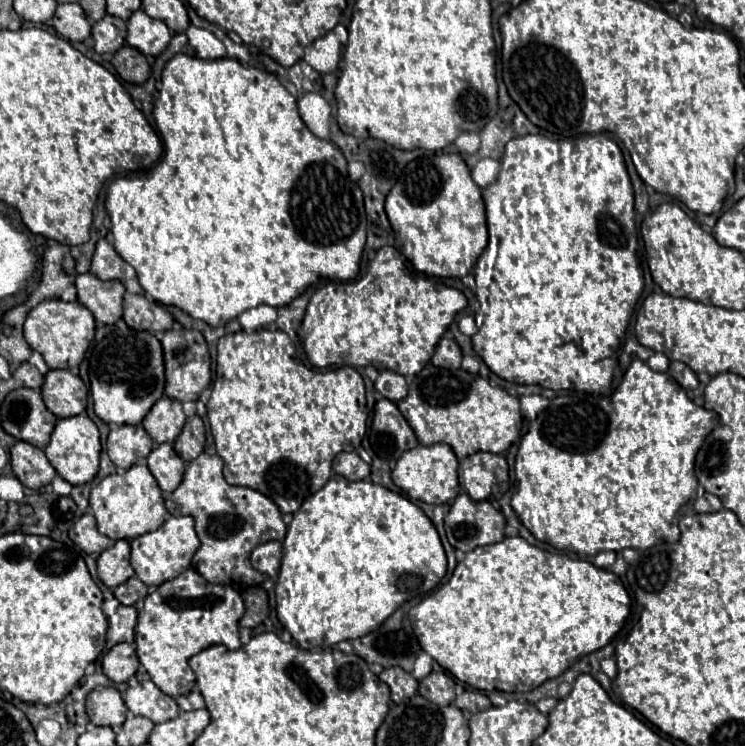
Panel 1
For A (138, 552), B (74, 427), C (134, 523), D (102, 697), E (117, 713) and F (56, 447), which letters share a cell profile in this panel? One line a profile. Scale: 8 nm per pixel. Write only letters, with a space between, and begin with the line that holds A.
A
B F
C
D E

